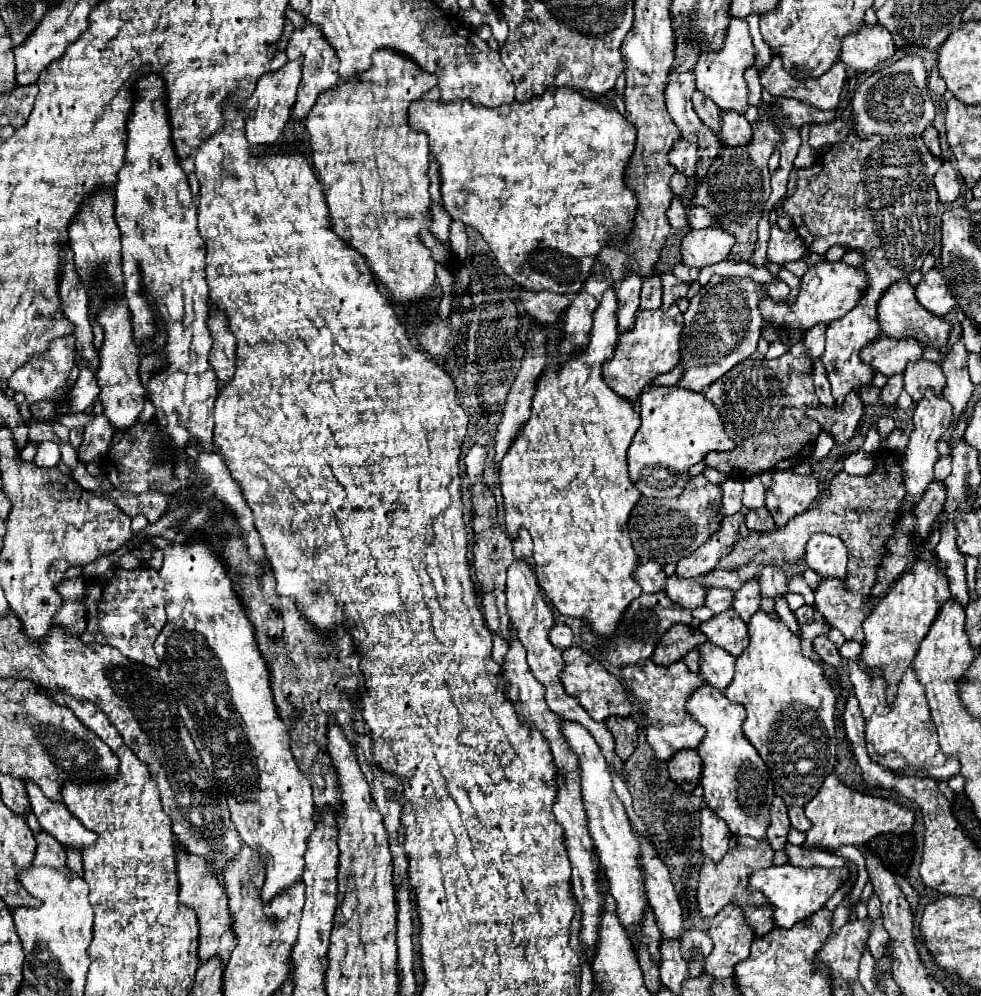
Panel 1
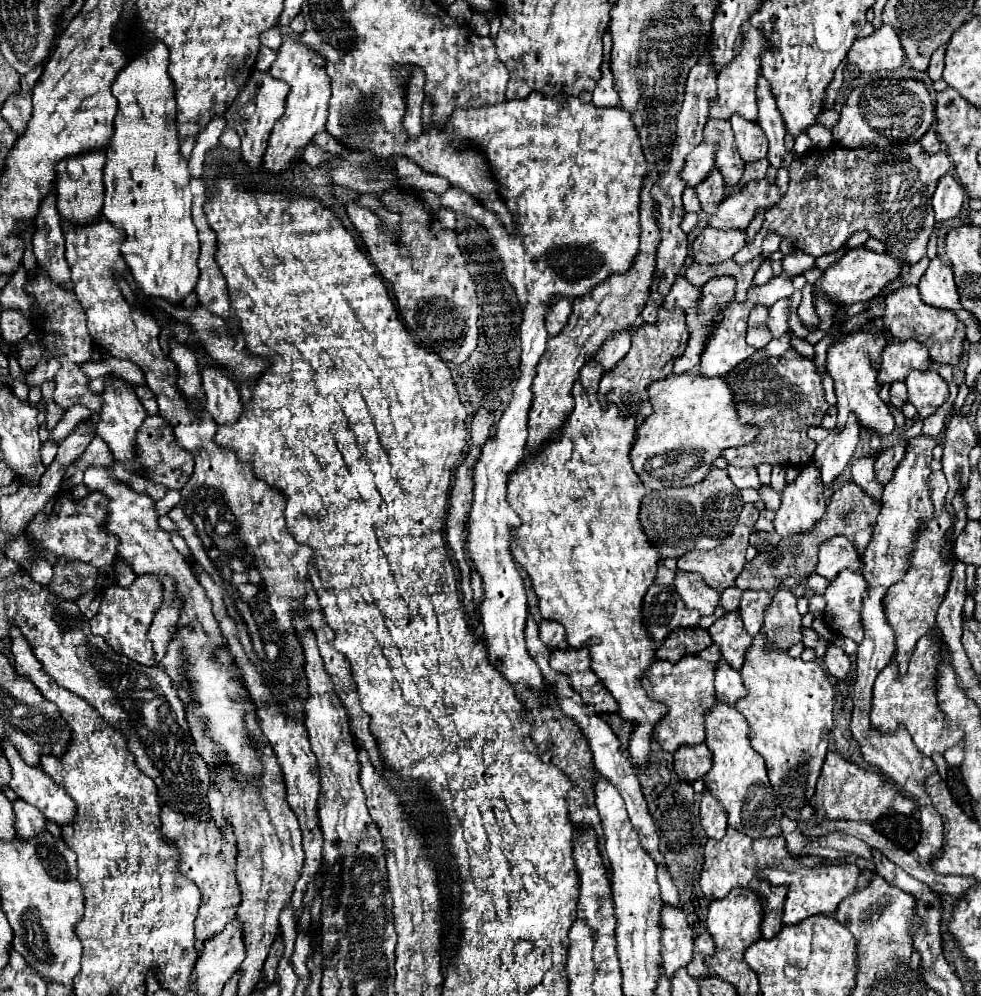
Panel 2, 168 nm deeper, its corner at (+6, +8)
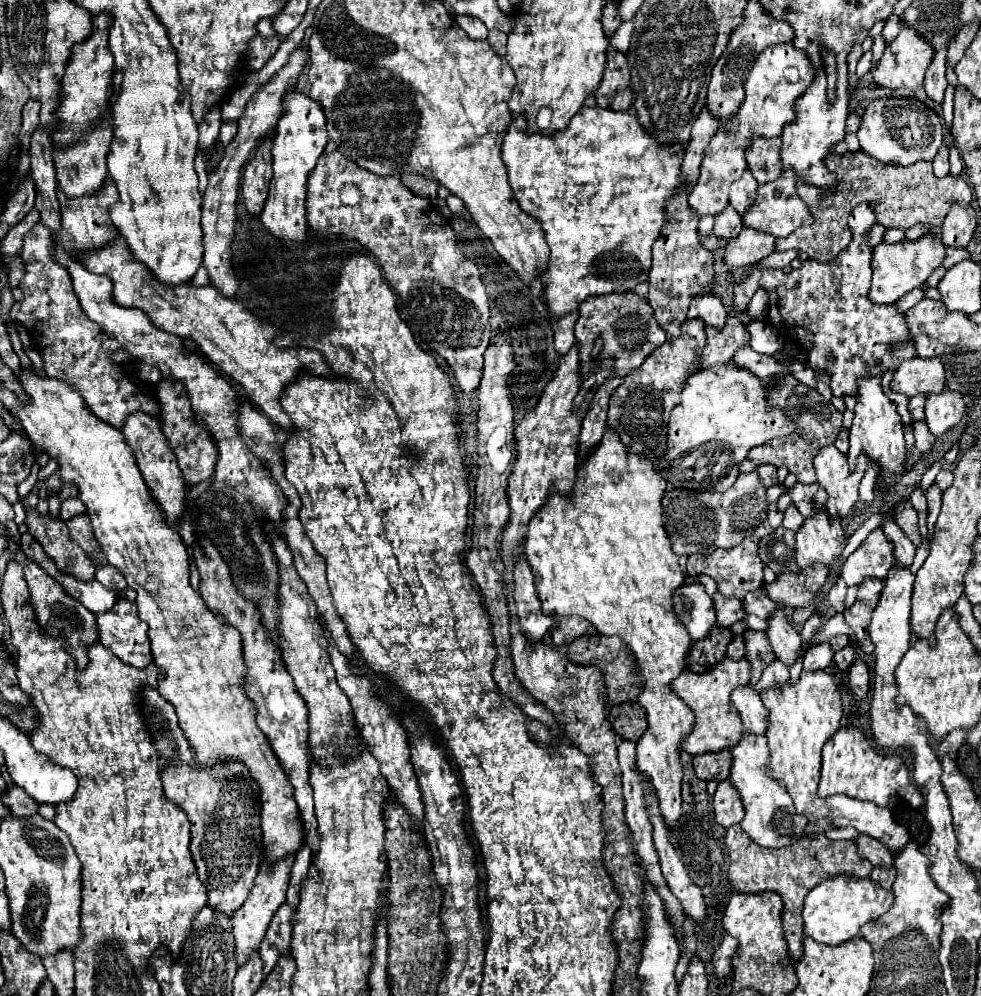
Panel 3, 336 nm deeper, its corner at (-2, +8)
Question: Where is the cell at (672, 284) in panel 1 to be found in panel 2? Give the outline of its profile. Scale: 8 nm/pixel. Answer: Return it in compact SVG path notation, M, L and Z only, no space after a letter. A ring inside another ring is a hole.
M677 275L677 281L673 283L673 289L669 291L669 295L663 301L665 309L687 309L693 307L695 301L701 297L701 289L691 285L683 275Z

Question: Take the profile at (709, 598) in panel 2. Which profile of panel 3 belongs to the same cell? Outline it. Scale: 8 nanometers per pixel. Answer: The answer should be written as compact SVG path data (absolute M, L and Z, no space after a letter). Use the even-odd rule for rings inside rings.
M719 591L715 593L715 611L717 611L717 623L721 627L731 627L735 621L743 621L745 619L745 609L743 603L739 599L727 599L723 597Z

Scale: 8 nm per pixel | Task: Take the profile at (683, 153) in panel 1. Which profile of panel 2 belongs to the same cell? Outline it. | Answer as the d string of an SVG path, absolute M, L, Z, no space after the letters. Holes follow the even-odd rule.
M701 143L701 145L697 145L697 147L693 149L693 153L689 153L689 159L685 159L685 165L683 165L683 171L681 171L681 179L683 179L687 185L695 187L695 185L701 183L701 181L707 177L707 173L713 169L713 165L715 165L715 155L713 155L711 151L713 151L711 145Z

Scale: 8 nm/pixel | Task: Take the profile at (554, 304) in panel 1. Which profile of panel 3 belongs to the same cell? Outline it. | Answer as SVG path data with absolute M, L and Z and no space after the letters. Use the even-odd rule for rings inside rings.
M569 313L565 317L561 317L555 323L555 351L559 355L565 355L573 345L575 345L575 335L573 335L573 327L577 323L577 313Z

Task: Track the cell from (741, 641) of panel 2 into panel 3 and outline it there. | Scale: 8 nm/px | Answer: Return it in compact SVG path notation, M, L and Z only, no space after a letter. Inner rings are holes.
M749 629L743 633L743 639L747 645L745 659L751 663L751 685L757 685L765 665L769 665L769 661L775 661L775 653L773 653L765 633Z

